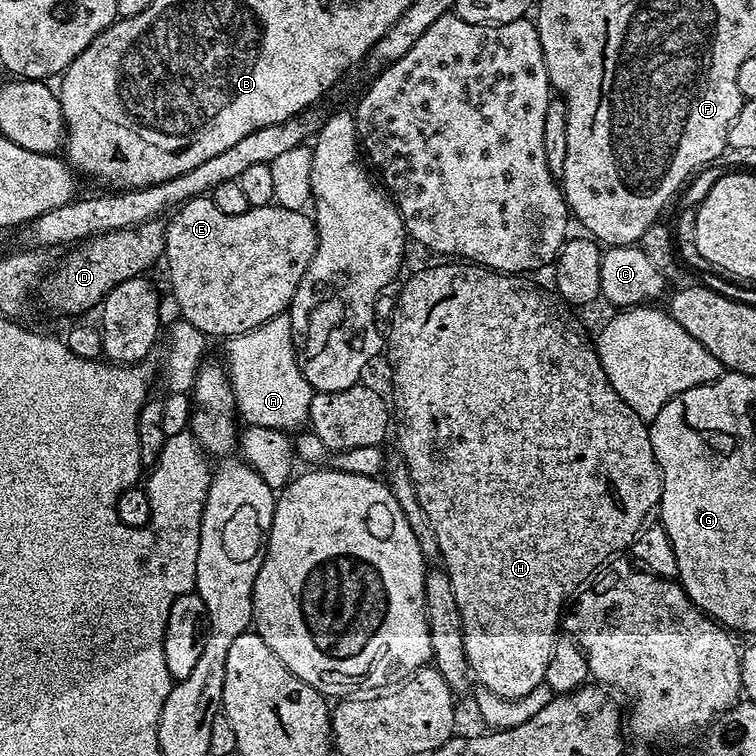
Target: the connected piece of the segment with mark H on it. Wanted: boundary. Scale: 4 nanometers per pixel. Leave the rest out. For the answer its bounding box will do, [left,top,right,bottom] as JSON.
[386,263,660,700]

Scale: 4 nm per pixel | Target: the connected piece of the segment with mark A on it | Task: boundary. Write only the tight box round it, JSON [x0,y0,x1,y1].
[223,312,313,434]

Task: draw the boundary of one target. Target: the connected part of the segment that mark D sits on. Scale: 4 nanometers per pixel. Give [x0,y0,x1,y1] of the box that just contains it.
[43,218,165,316]

